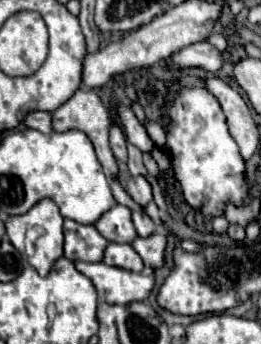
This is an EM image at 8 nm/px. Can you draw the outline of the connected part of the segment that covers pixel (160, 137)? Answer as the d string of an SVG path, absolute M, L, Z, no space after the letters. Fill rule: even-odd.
M148 120L145 124L147 133L156 146L164 147L166 143L166 134L163 127L157 122Z

